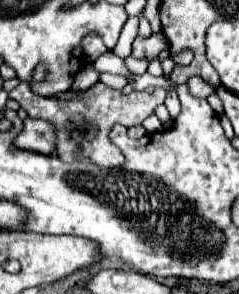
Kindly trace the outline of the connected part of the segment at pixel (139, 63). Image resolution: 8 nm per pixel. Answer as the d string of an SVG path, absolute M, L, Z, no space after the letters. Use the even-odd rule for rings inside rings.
M128 57L124 59L124 63L127 68L134 74L144 74L147 71L149 62L146 60L138 60L133 57Z

